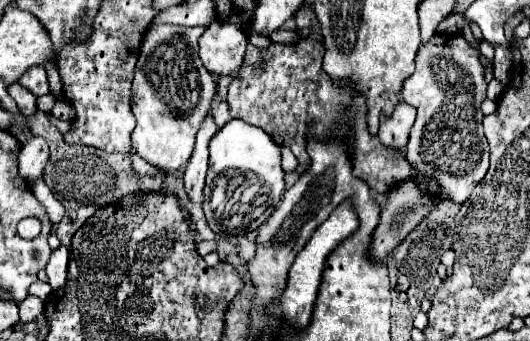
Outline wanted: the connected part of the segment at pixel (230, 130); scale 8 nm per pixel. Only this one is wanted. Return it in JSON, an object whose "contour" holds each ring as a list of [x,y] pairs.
{"contour":[[[232,119],[228,121],[212,139],[210,139],[210,165],[208,165],[208,175],[206,175],[206,187],[204,187],[204,211],[206,211],[206,219],[212,227],[212,231],[216,231],[216,235],[228,235],[232,239],[240,237],[240,225],[238,225],[238,213],[230,215],[226,219],[216,219],[214,209],[210,207],[210,195],[214,189],[214,177],[216,175],[224,175],[228,169],[240,169],[242,173],[252,173],[258,177],[258,191],[260,195],[254,201],[248,201],[248,209],[244,209],[244,213],[240,213],[240,221],[244,221],[244,235],[252,229],[258,227],[258,223],[262,225],[272,211],[276,209],[276,205],[280,203],[282,195],[284,195],[284,171],[280,167],[280,145],[276,145],[276,141],[272,141],[272,137],[260,129],[260,127],[252,127],[240,119]]]}

